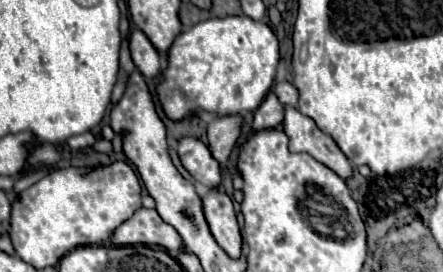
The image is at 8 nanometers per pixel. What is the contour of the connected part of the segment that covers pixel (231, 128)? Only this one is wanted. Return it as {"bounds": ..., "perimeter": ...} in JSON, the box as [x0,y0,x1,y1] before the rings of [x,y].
{"bounds":[208,116,244,166],"perimeter":[[[224,116],[224,118],[214,118],[208,124],[210,152],[220,162],[220,166],[228,162],[230,152],[242,134],[242,122],[244,122],[242,116]]]}

